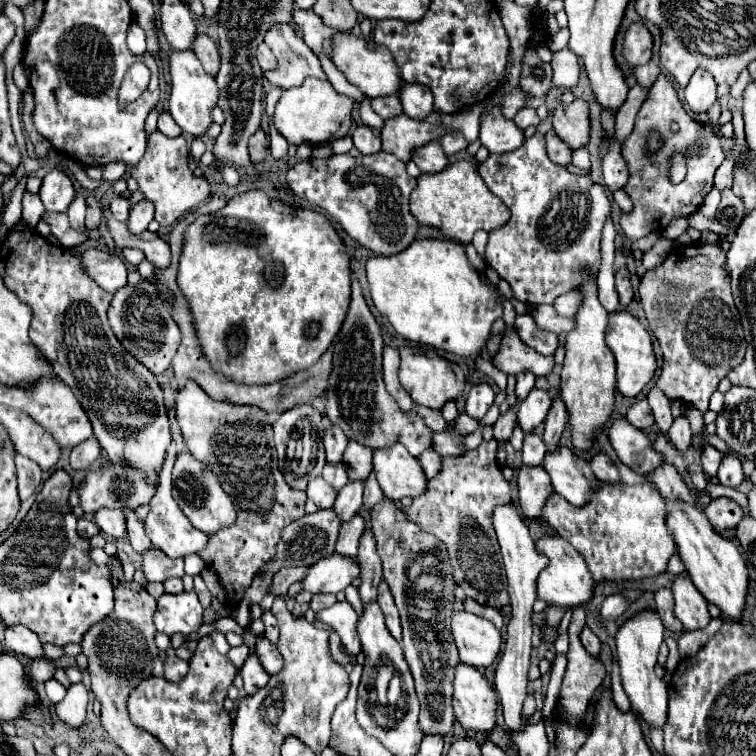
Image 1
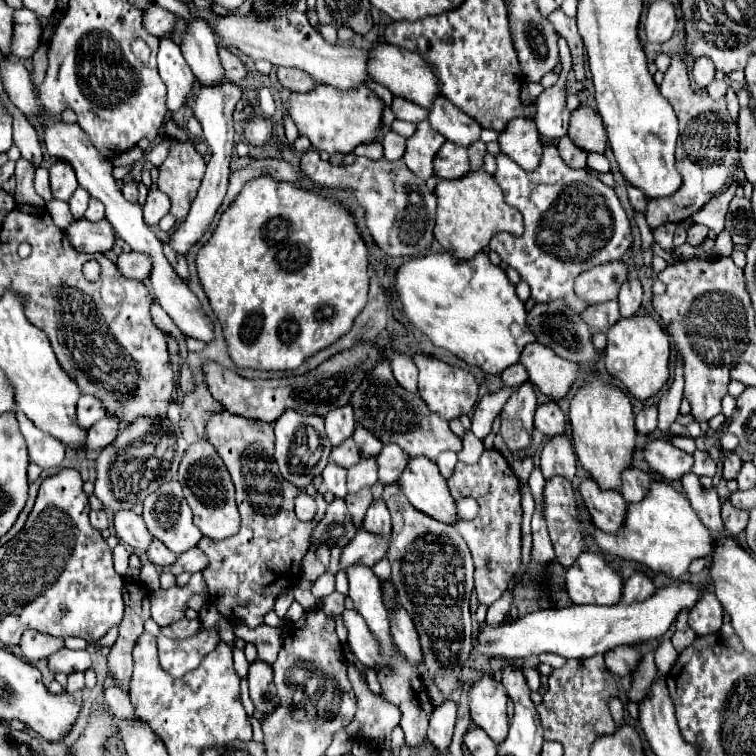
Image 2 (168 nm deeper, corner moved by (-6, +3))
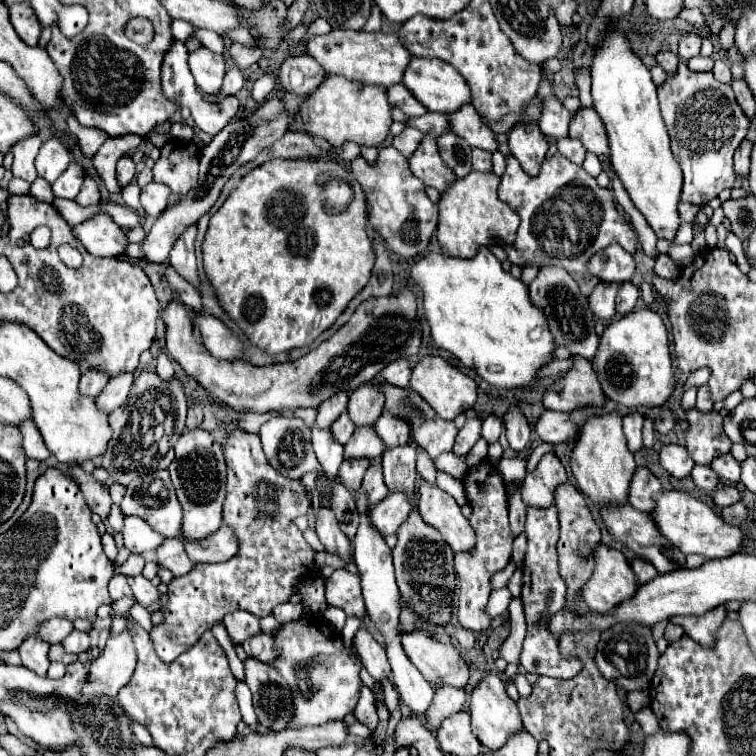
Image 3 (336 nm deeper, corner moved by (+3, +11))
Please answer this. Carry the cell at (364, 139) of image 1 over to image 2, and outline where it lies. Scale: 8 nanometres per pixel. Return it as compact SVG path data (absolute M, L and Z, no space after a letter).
M386 132L386 134L382 136L380 144L382 144L384 156L386 156L388 160L398 160L398 158L402 158L402 154L404 154L406 138L402 138L402 136L394 134L394 132Z

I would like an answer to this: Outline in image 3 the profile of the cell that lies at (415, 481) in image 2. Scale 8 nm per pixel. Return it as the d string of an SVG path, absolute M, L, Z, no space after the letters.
M421 482L419 514L425 520L425 524L441 532L445 544L449 544L449 548L453 548L455 554L475 550L473 526L461 514L457 502L447 492L439 490L439 486Z

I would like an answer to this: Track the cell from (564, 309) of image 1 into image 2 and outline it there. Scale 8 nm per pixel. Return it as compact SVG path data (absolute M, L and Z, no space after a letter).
M622 260L602 264L598 268L582 272L576 278L574 292L586 304L608 302L618 296L618 290L626 280L626 272L628 272L628 266Z

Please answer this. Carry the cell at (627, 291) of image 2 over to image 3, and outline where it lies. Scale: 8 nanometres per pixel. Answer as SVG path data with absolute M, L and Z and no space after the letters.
M631 282L623 284L617 294L617 316L615 318L621 318L621 316L633 312L637 298L639 298L639 288L633 286Z

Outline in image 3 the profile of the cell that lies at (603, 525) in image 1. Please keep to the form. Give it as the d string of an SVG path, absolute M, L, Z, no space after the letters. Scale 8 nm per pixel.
M667 490L661 492L657 496L657 506L653 512L653 520L659 528L659 532L673 542L683 554L701 554L705 558L727 558L735 552L741 552L747 534L741 526L729 524L725 522L713 508L709 508L707 504L703 504L701 500L685 494L685 492L677 492L677 490Z

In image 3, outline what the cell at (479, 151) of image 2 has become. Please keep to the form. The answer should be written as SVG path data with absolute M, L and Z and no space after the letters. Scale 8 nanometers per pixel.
M475 148L475 150L473 150L473 170L479 170L479 172L491 172L491 168L493 168L491 152L485 152L485 150Z

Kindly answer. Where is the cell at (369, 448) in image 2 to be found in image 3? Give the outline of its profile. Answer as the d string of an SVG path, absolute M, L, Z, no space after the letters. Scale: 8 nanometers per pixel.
M377 382L361 384L361 388L353 390L349 396L349 416L355 422L355 426L375 424L381 414L381 388L377 388Z

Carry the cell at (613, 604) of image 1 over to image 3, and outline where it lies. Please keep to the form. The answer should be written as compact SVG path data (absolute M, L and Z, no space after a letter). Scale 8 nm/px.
M635 558L635 560L631 562L631 568L633 568L639 584L645 584L645 582L653 580L653 578L659 574L659 572L655 570L655 566L653 566L651 562L647 562L645 558Z

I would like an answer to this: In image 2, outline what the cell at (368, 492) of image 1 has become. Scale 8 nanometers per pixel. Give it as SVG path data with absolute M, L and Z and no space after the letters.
M386 444L382 452L376 456L378 462L378 482L394 484L402 470L408 464L408 454L404 454L396 444Z

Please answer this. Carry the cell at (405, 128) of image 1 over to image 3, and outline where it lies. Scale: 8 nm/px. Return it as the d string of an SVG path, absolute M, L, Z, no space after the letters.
M425 134L425 140L415 150L415 154L409 158L411 172L423 180L425 186L437 188L441 194L451 186L451 182L457 180L455 172L445 166L445 162L439 156L437 142L429 134Z

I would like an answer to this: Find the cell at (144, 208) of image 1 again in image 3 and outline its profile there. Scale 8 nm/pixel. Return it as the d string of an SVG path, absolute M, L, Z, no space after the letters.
M151 182L145 188L141 188L141 204L143 204L147 216L157 218L167 208L169 194L171 194L171 190L159 182Z

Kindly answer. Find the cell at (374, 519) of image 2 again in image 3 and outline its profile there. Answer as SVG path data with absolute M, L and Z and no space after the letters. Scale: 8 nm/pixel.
M373 462L373 464L369 466L369 470L365 472L363 488L367 490L371 504L377 504L377 502L381 502L381 500L385 498L387 486L385 486L383 472L381 472L381 464L379 464L379 462Z

